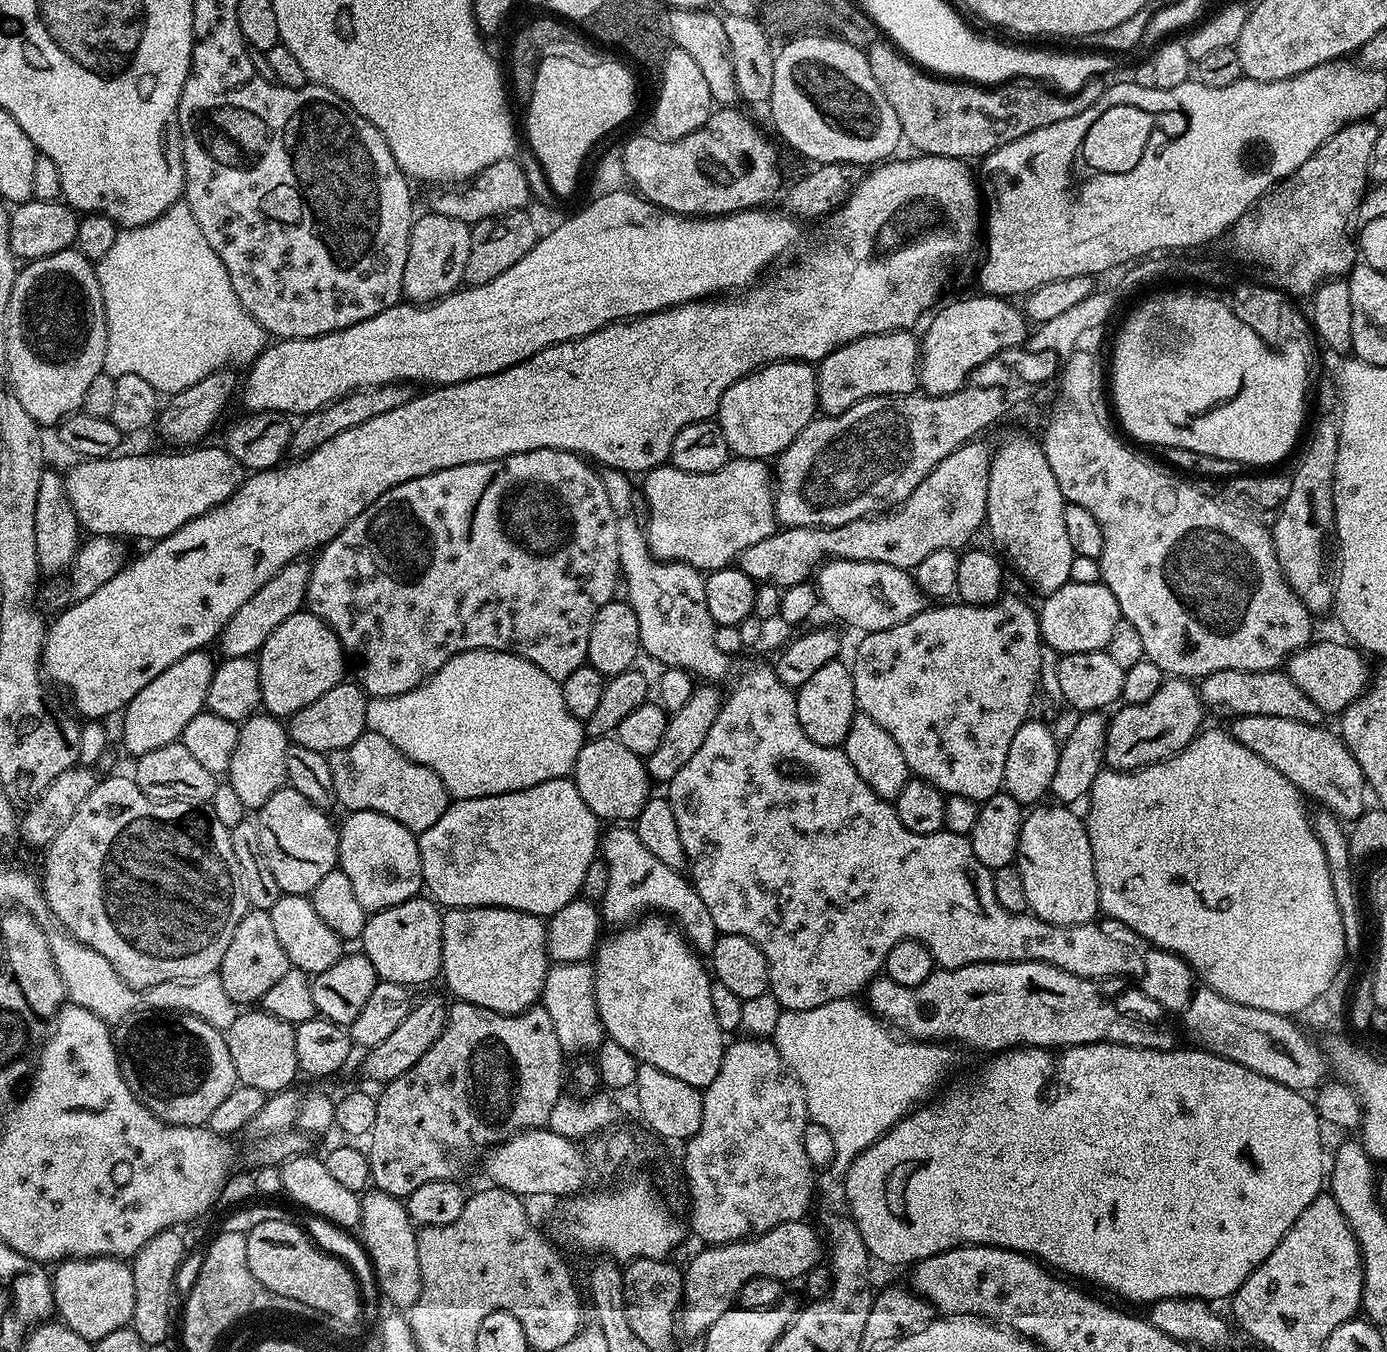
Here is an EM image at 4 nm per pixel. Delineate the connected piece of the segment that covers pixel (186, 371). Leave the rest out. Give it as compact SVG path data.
M181 202L170 206L168 211L163 212L158 218L154 218L154 222L143 224L137 228L117 231L114 246L110 246L110 250L106 250L103 258L95 261L94 267L98 286L102 290L102 302L106 314L104 371L109 376L138 374L138 378L150 382L150 386L154 386L156 392L175 394L186 390L186 386L194 386L194 382L202 382L202 378L206 378L206 374L214 374L220 368L227 368L229 365L237 366L236 364L251 365L252 361L263 354L270 343L269 332L244 309L242 302L238 302L238 294L234 294L234 286L230 286L230 274L226 274L226 266L222 266L222 258L218 258L218 254L214 254L214 250L210 250L210 242L206 242L206 237L202 234L201 228L198 227L198 221L194 219L194 214L186 203Z

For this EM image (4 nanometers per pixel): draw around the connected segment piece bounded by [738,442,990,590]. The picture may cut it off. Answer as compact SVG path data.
M969 442L961 448L954 449L906 498L904 503L887 514L864 516L861 520L846 522L837 528L785 528L762 538L762 542L754 542L754 546L746 546L738 557L738 567L757 584L773 584L782 590L803 584L815 573L825 560L869 560L870 562L886 562L890 566L898 566L905 570L914 570L926 554L934 554L934 550L960 550L964 543L983 529L986 524L984 507L988 493L988 465L990 463L990 448L981 442Z

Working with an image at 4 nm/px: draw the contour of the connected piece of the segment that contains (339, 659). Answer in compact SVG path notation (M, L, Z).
M295 612L270 638L266 638L258 653L260 666L260 703L267 715L290 718L298 710L310 706L326 690L338 686L345 679L344 647L334 630L313 612Z

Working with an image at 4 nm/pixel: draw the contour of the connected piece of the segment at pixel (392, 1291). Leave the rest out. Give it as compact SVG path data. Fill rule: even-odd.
M368 1190L363 1193L362 1199L360 1201L360 1223L358 1225L359 1231L364 1231L364 1236L362 1235L363 1248L368 1253L368 1257L372 1262L373 1274L376 1276L376 1285L379 1288L379 1295L389 1300L392 1304L397 1304L400 1310L407 1310L411 1308L414 1302L418 1302L420 1297L420 1291L422 1290L422 1274L420 1273L420 1267L418 1266L418 1242L416 1241L417 1229L412 1223L412 1219L408 1217L408 1210L405 1201L398 1196L391 1196L385 1192L379 1190Z

